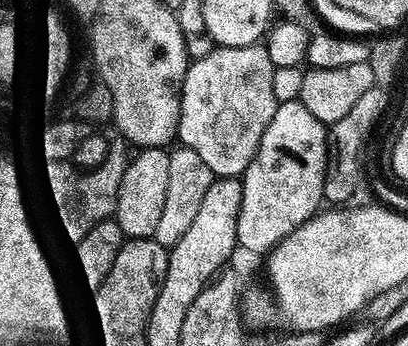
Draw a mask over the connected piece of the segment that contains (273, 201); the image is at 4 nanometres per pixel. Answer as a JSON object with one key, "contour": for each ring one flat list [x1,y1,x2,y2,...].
{"contour":[[299,99,288,103,280,103,273,113,273,121,265,129,259,142,253,161,243,172,243,204,238,215,238,246,266,252,276,247,289,233,306,223,320,210,319,203,324,202,323,179,327,175,329,162,329,131,328,128,312,114,303,111,305,105,295,107]]}

